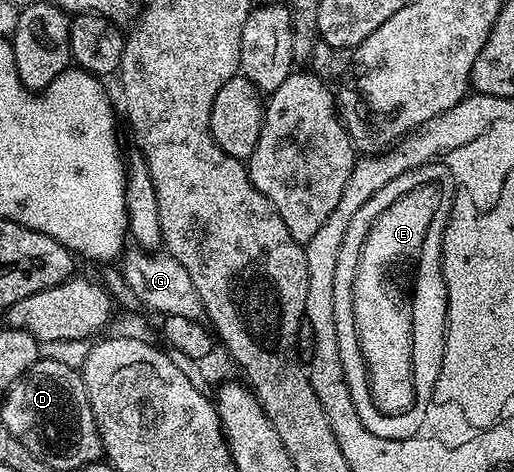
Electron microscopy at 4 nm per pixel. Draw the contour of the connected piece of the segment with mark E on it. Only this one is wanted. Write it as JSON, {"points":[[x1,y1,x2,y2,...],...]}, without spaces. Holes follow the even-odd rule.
{"points":[[438,174,436,178,430,178,430,180,420,180,413,184,413,187,400,192,386,208,382,208,370,222,360,246,358,246,358,256,356,256,356,264,354,264,354,270,352,270,352,280,342,284,342,272,336,274,336,280,334,281,334,311,336,312,336,340,340,343,340,364,344,364,344,376,348,380,348,392,352,392,352,404,356,404,356,412,360,416,360,420,364,424,364,428,368,428,368,432,373,434,378,431,378,404,388,410,388,412,398,412,402,408,406,408,410,404,410,378,408,378,408,342,416,342,414,334,416,334,416,314,414,314,414,306,416,306,416,286,420,284,414,284,414,280,420,276,420,264,422,264,422,252,426,248,426,242,430,240,430,236,439,236,438,228,445,228,446,222,440,220,440,214,444,214,440,202,444,198,444,188,442,186,442,174],[354,330,358,333,358,350,362,353,363,362,354,362]]}

